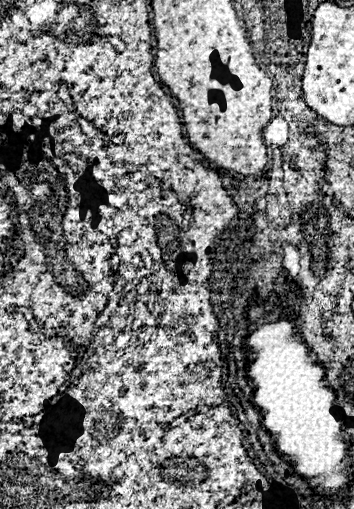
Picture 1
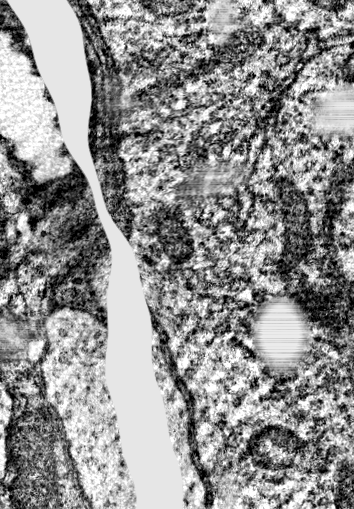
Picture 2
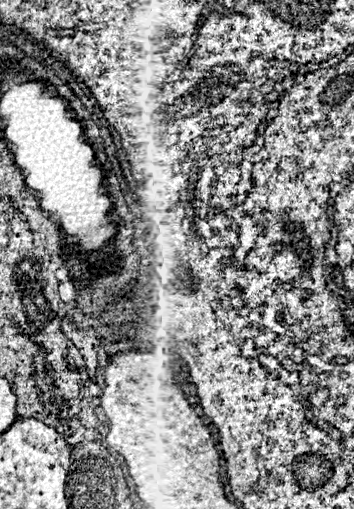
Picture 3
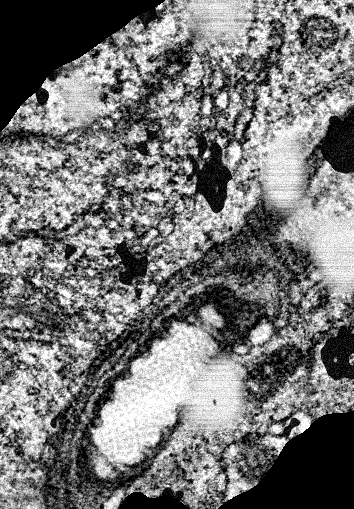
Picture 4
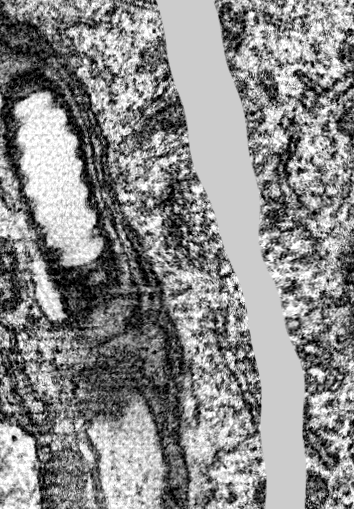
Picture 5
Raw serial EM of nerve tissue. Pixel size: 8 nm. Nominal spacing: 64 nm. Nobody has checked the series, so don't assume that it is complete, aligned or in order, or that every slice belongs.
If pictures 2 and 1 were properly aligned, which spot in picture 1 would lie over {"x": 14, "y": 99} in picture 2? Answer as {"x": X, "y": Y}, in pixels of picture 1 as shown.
{"x": 290, "y": 383}

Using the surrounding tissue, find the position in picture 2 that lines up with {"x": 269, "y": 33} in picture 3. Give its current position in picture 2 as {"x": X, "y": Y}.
{"x": 291, "y": 6}

